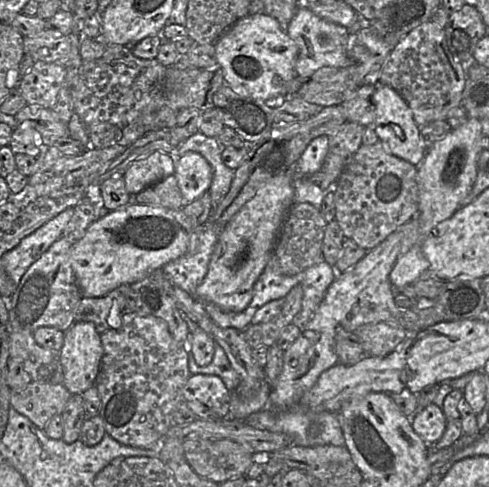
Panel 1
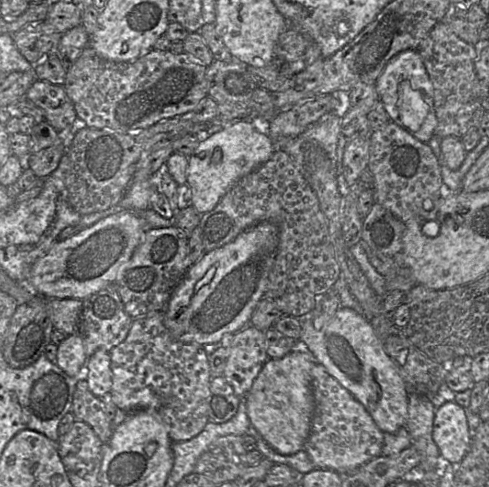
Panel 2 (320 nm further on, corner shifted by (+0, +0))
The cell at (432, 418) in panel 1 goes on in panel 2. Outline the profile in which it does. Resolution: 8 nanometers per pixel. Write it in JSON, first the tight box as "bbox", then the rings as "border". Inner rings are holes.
{"bbox":[432,401,472,464],"border":[[[455,401],[440,406],[435,413],[432,436],[440,455],[451,464],[459,464],[472,444],[467,409]]]}

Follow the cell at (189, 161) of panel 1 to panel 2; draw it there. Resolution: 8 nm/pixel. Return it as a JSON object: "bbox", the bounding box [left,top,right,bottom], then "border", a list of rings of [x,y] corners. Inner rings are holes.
{"bbox":[186,119,275,214],"border":[[[249,119],[231,123],[199,142],[188,156],[186,184],[190,190],[190,203],[200,214],[211,211],[223,195],[242,177],[267,162],[275,152],[272,139],[257,131]]]}

